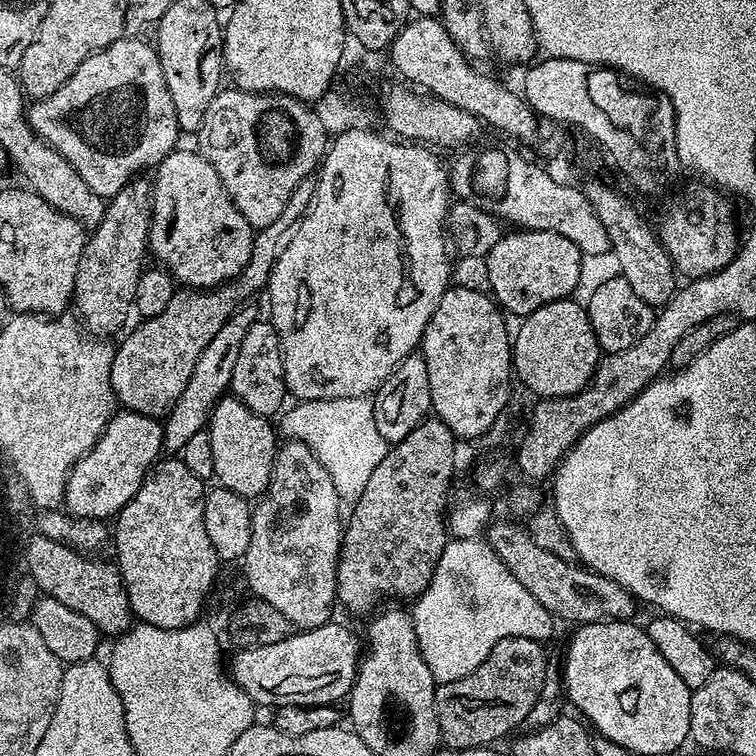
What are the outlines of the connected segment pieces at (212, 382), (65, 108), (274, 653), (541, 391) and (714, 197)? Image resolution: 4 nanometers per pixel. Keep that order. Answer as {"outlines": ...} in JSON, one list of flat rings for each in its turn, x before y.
{"outlines":[[[249,302,224,323,222,330,210,338,210,343,206,345,206,350,198,357,198,362,194,362,194,374,190,374,190,382,186,382,186,390,182,390,182,398,174,402,174,406,163,417,164,425,164,446,163,451,168,454,179,454,182,446,193,434,205,431,208,427,208,419,212,416,214,406,231,389,234,378,234,365,238,359,238,353,242,342,246,339,246,330,258,318,255,303]],[[129,38,119,40,110,46,106,46,100,52,90,54,86,58,86,62,82,62,82,66,78,66,78,70,74,70,74,74,70,74,70,78,66,78,66,82,62,82,62,86,58,86,58,90,54,90,54,94,44,97,42,100,32,100,30,107,27,109,28,124,33,128,54,150,58,150,58,154,62,154,62,158,66,158,66,162,70,162,70,166,74,166,74,170,78,170,78,174,82,174,82,182,86,182,86,186,90,186,90,190,94,190,94,194,111,198,118,194,118,190,122,190,129,184,143,168,148,170,155,169,167,158,170,153,181,143,182,133,178,126,178,114,174,114,174,101,170,99,170,90,166,90,166,78,162,78,162,66,160,59,156,53,155,47,151,43,143,44,143,39]],[[329,622,318,626,317,628,305,628,303,630,293,631,291,636,282,638,282,642,274,642,274,646,258,646,257,648,241,648,235,654,232,664,230,660,230,675,239,688,249,698,252,699,253,705,260,706,260,704,272,704,276,708,282,706,290,706,291,704,297,704,299,708,309,708,315,704,336,704,337,702,343,701,347,697,348,693,352,690,352,683,356,681,356,670,362,659,362,640,355,636,350,629,344,624,336,624,337,622]],[[572,298,567,300,555,300,538,310,534,310,529,316,519,321,520,329,515,329,512,346,512,366,514,376,533,392,533,397,569,396,588,385,588,380,596,372,596,364,602,355,600,343,592,332,588,309,576,304]],[[697,183,697,188,688,188,660,216,658,235,662,246,670,254,677,273,684,278,712,276,726,267,742,243,741,233,736,233,736,220,732,217,733,201,725,193]]]}

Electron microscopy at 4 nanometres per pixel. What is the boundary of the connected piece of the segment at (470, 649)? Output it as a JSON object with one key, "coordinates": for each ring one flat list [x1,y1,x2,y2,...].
{"coordinates":[[484,538,449,539,426,590,411,605,410,615,420,653,422,658,426,658,426,666,430,666,430,674,434,674,437,685,458,682,458,678,466,678,466,674,478,670,478,666,488,660,490,650,494,650,502,638,517,636,548,642,554,625,554,617,547,612,546,607,514,578,506,568,506,563,502,562]]}

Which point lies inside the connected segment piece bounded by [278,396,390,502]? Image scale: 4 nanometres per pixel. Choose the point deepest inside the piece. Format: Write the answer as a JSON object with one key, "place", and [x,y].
{"place":[340,432]}

